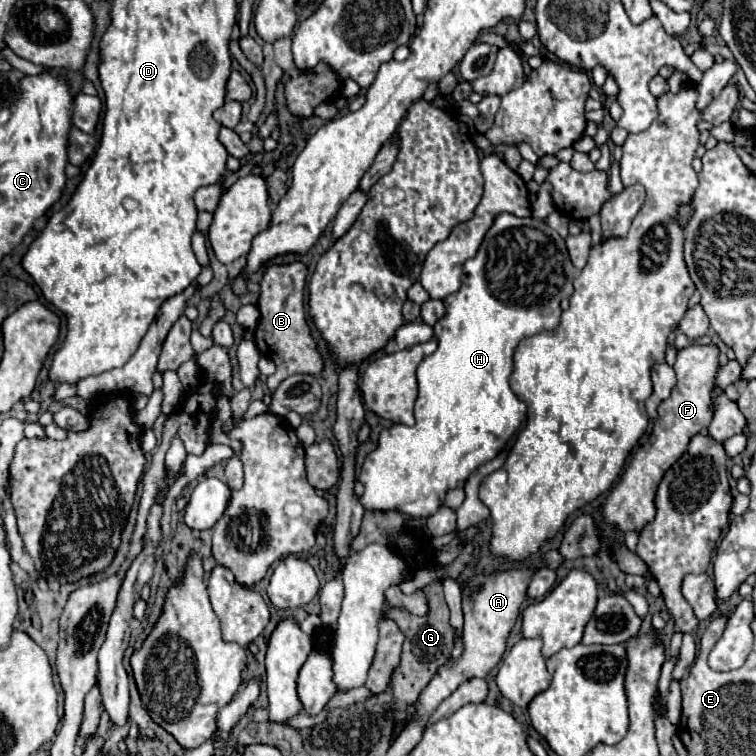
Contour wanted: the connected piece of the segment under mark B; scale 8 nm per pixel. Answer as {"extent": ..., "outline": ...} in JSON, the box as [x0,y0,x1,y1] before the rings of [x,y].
{"extent":[255,261,323,391],"outline":[[[293,261],[287,265],[269,265],[259,283],[257,307],[261,311],[261,319],[255,329],[255,343],[261,355],[265,355],[277,365],[277,373],[273,373],[267,379],[269,391],[275,391],[279,383],[293,373],[317,375],[323,369],[323,361],[321,355],[317,353],[317,345],[311,337],[311,329],[307,325],[303,309],[305,277],[307,277],[307,267],[301,261]]]}

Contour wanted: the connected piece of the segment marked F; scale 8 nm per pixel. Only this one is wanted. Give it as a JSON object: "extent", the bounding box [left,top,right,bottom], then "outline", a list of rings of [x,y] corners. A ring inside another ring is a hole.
{"extent":[603,345,719,531],"outline":[[[689,345],[677,353],[677,361],[673,365],[677,373],[677,385],[671,391],[671,397],[659,405],[659,415],[653,423],[653,431],[641,447],[631,455],[619,483],[611,489],[609,497],[603,505],[603,521],[609,527],[627,531],[641,531],[647,523],[655,519],[655,493],[665,475],[665,471],[685,453],[693,435],[707,429],[711,423],[711,389],[713,379],[719,367],[719,351],[715,345]]]}

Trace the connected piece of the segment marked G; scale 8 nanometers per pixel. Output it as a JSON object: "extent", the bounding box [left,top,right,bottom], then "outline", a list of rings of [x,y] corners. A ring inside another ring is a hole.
{"extent":[387,583,453,709],"outline":[[[431,583],[425,587],[429,603],[431,603],[431,613],[427,617],[417,617],[411,615],[409,611],[403,609],[387,609],[387,617],[391,617],[399,629],[405,633],[405,643],[403,643],[403,653],[401,653],[401,663],[399,667],[393,671],[393,695],[395,701],[389,705],[397,705],[399,709],[405,709],[409,703],[413,703],[419,693],[423,691],[423,687],[427,687],[427,683],[431,681],[431,677],[435,675],[435,671],[449,659],[451,655],[451,647],[453,647],[453,631],[449,625],[449,609],[447,603],[443,599],[443,589],[441,583]]]}

